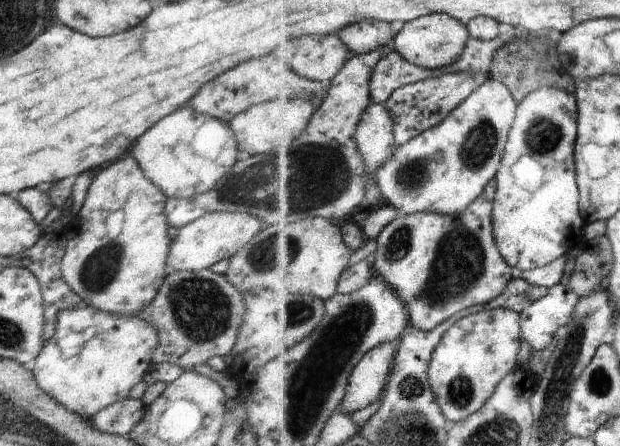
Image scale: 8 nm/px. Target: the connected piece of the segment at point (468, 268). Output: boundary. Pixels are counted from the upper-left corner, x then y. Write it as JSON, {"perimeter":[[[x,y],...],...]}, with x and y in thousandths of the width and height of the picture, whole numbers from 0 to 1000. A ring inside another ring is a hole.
{"perimeter":[[[785,437],[774,439],[768,448],[768,460],[761,457],[745,484],[721,484],[703,475],[674,475],[665,482],[647,482],[642,491],[637,491],[608,536],[610,556],[603,567],[602,587],[603,605],[610,612],[627,641],[637,648],[644,666],[658,682],[660,700],[665,709],[665,724],[668,735],[684,742],[697,742],[713,729],[718,720],[732,715],[734,706],[742,700],[748,700],[753,693],[766,691],[773,684],[789,684],[792,675],[803,670],[818,652],[824,639],[824,630],[829,628],[826,617],[826,596],[819,590],[818,578],[806,563],[803,540],[798,529],[798,491],[797,491],[798,460],[792,446],[785,444]]]}

